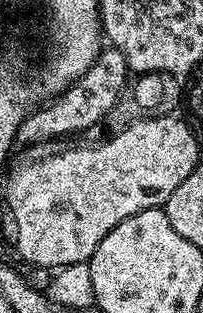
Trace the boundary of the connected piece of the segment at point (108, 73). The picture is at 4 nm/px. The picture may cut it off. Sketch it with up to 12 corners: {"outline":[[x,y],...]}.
{"outline":[[122,52],[96,62],[17,127],[41,144],[100,125],[130,76]]}

